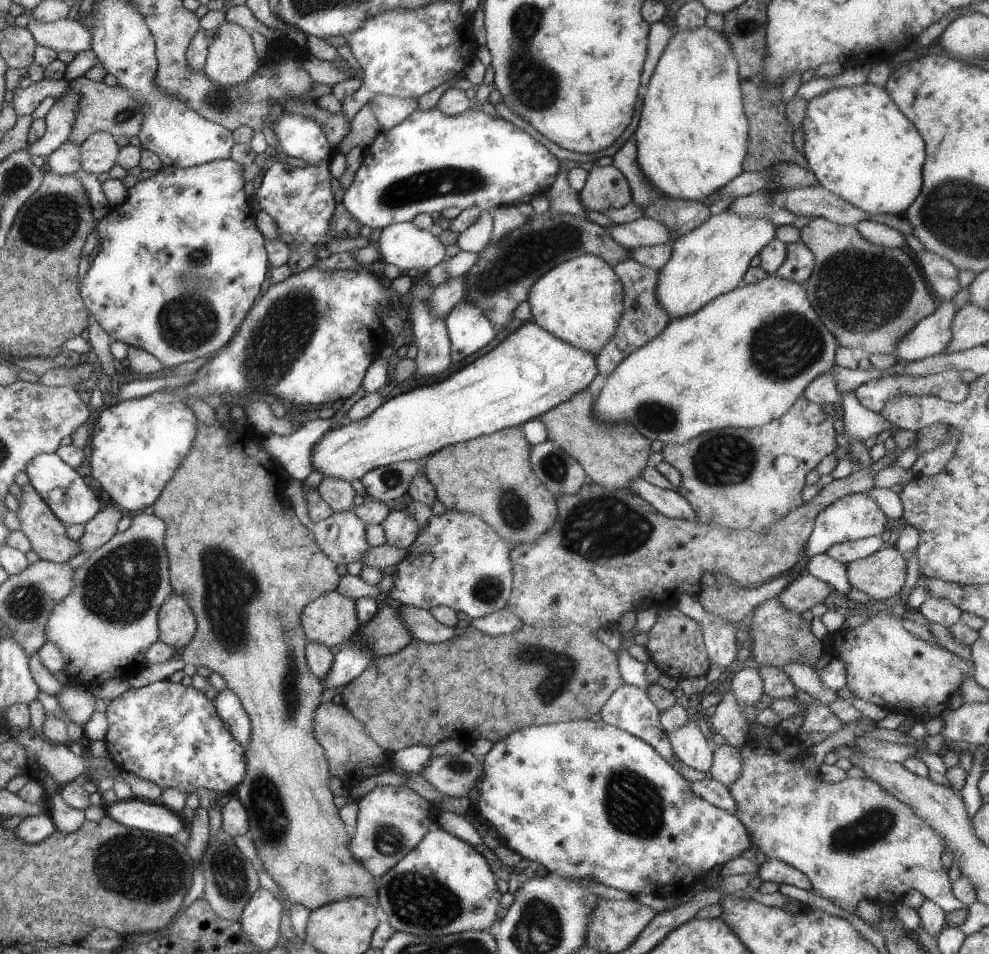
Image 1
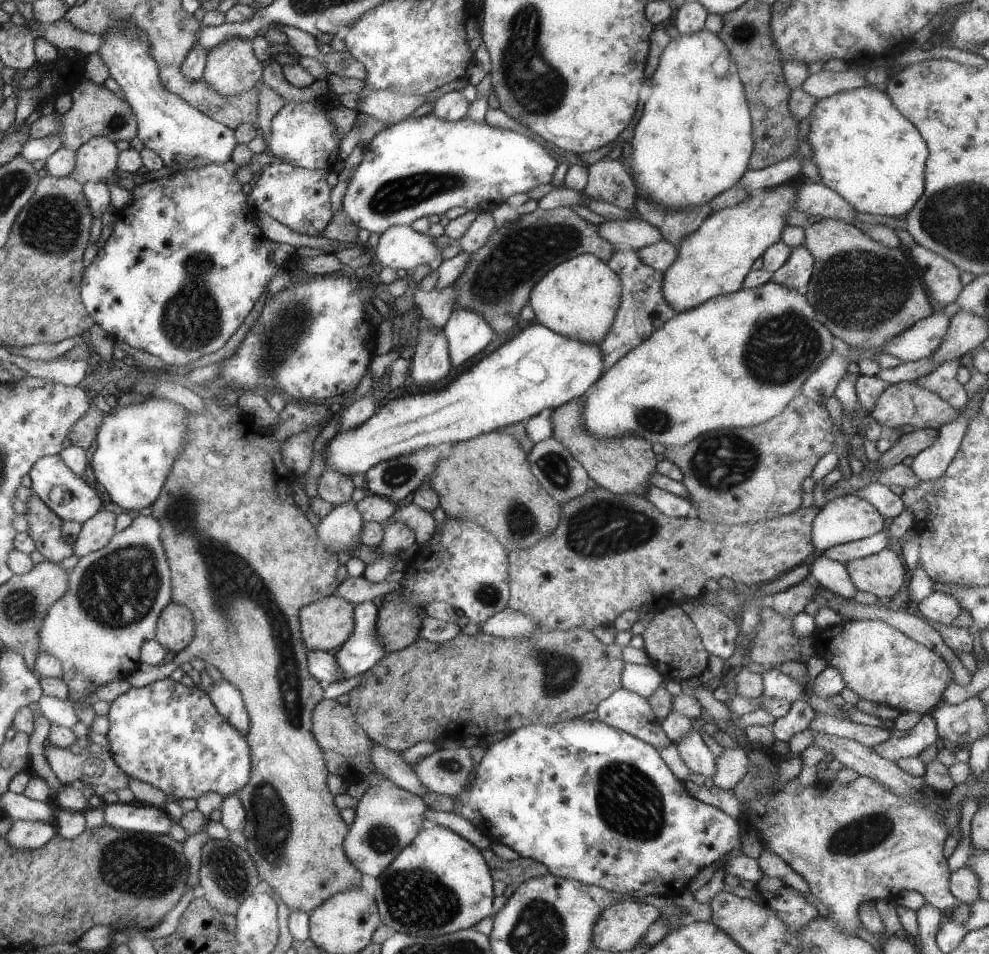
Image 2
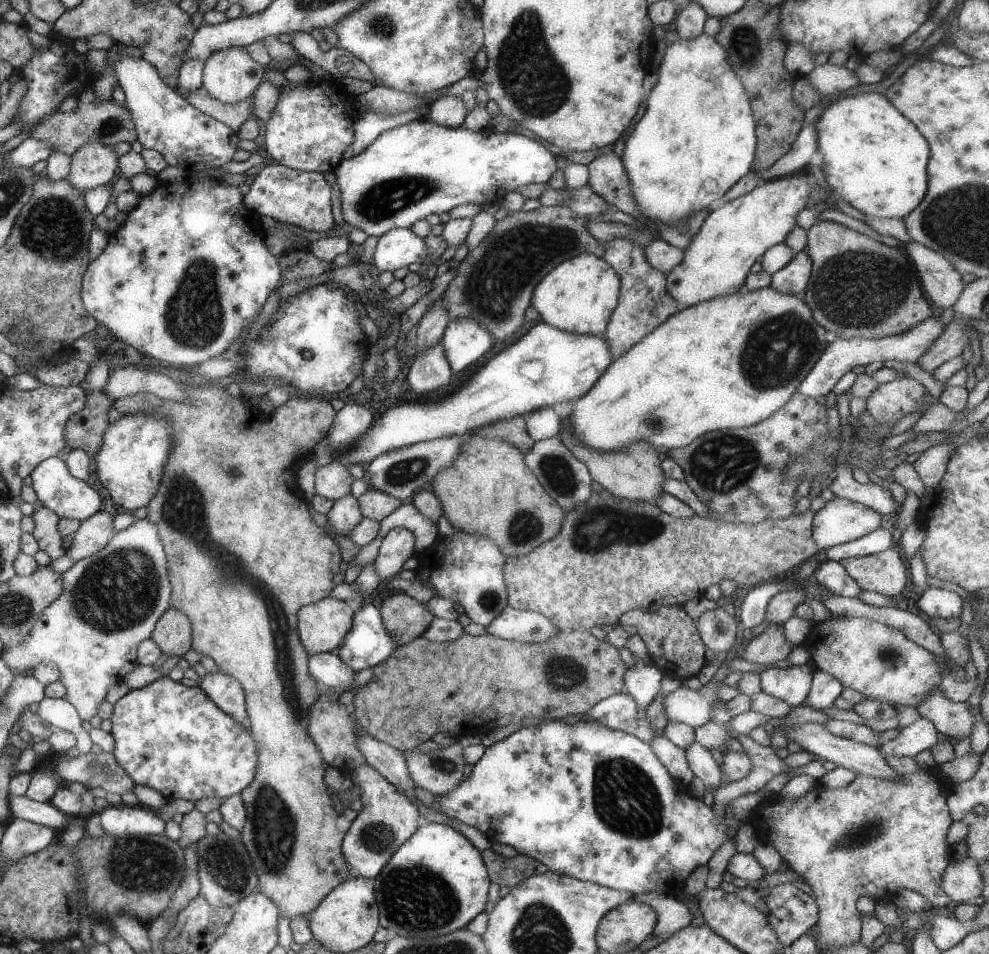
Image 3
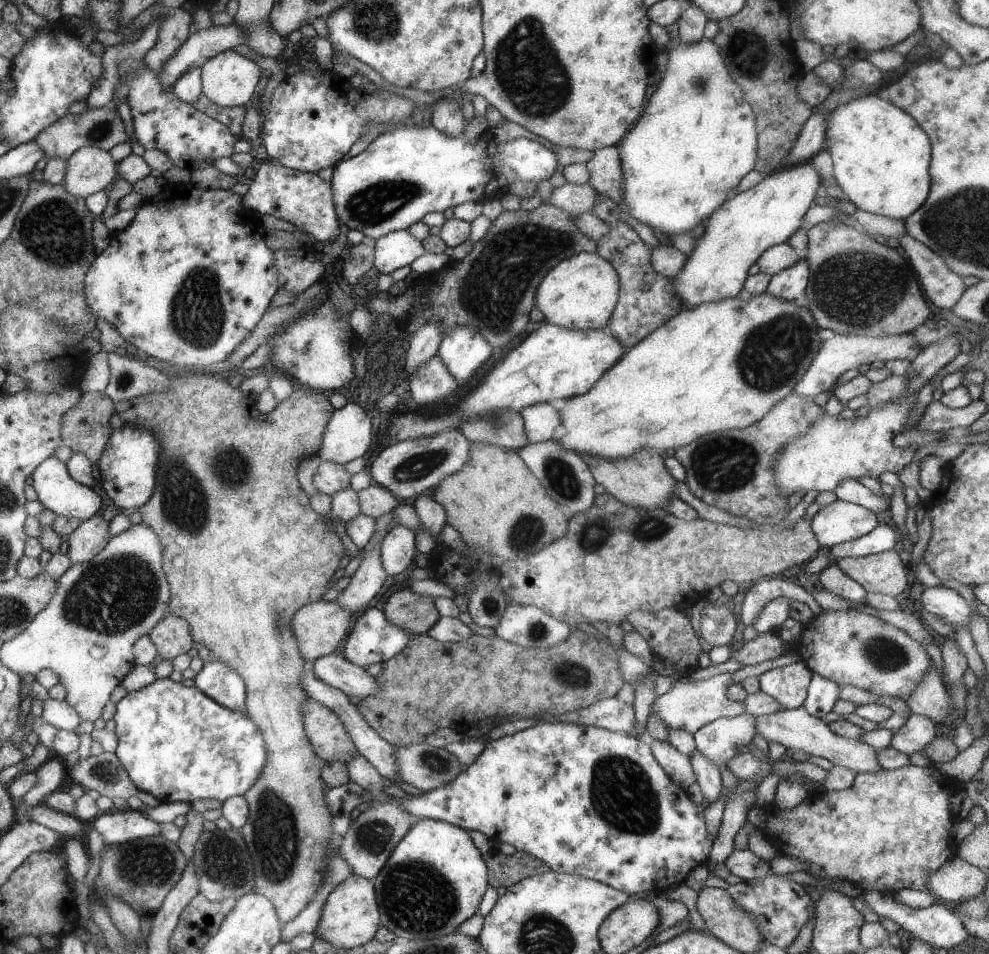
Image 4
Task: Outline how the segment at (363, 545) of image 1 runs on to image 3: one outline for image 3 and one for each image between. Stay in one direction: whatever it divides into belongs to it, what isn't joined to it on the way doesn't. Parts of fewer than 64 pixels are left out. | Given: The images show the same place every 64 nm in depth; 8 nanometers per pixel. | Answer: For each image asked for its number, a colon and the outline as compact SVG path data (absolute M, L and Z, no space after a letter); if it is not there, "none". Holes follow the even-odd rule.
2: M349 498L347 502L335 506L317 526L317 534L323 540L323 544L337 552L341 566L345 566L345 562L349 560L349 552L351 548L355 548L359 544L357 534L361 532L361 524L363 524L363 516L357 510L357 504Z
3: M351 492L347 496L341 496L341 500L335 500L331 510L327 512L329 526L343 536L347 536L347 532L351 532L361 520L363 516L361 516L359 502L351 496Z

